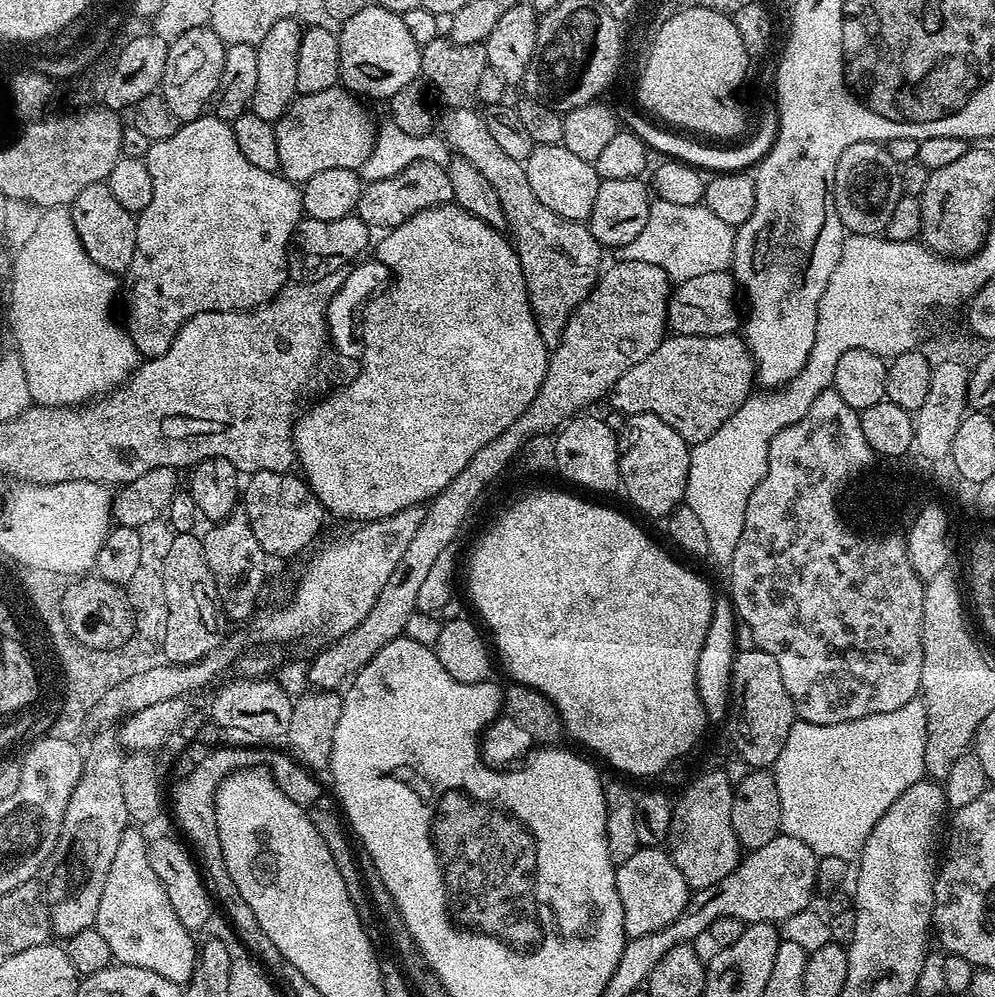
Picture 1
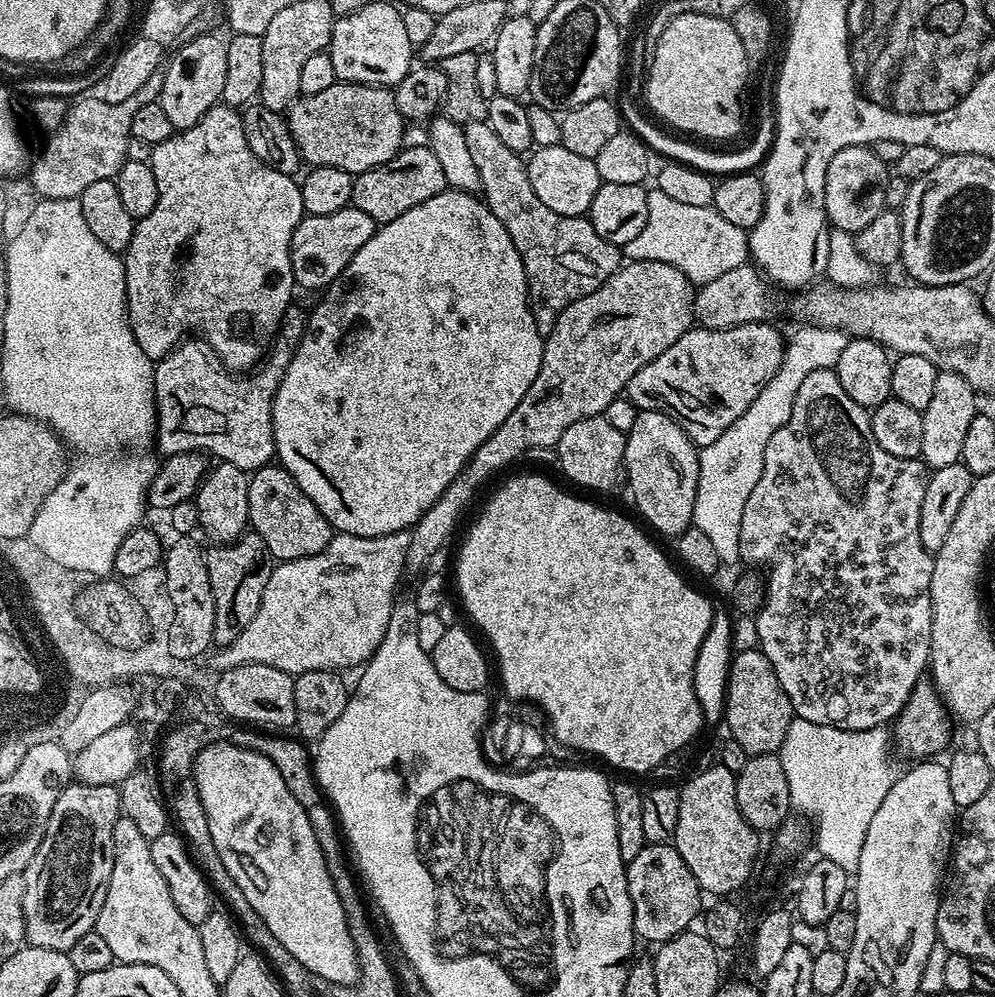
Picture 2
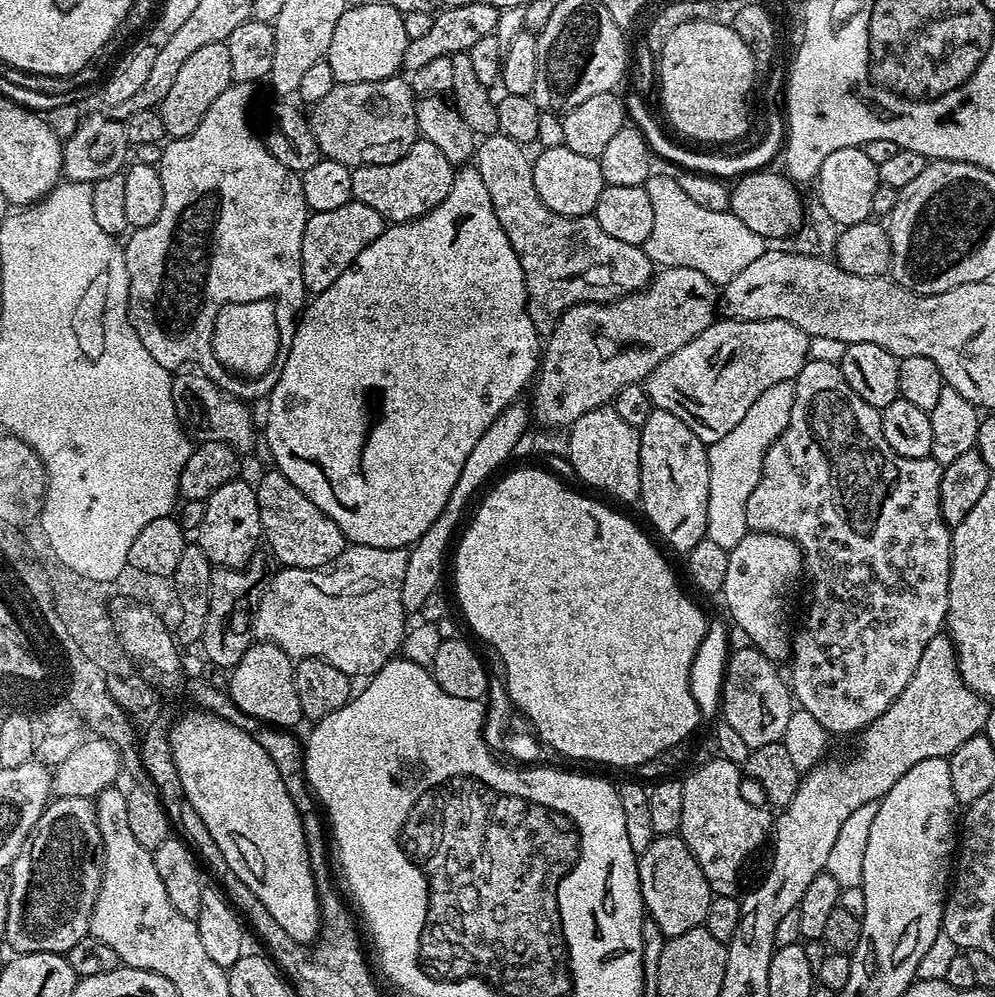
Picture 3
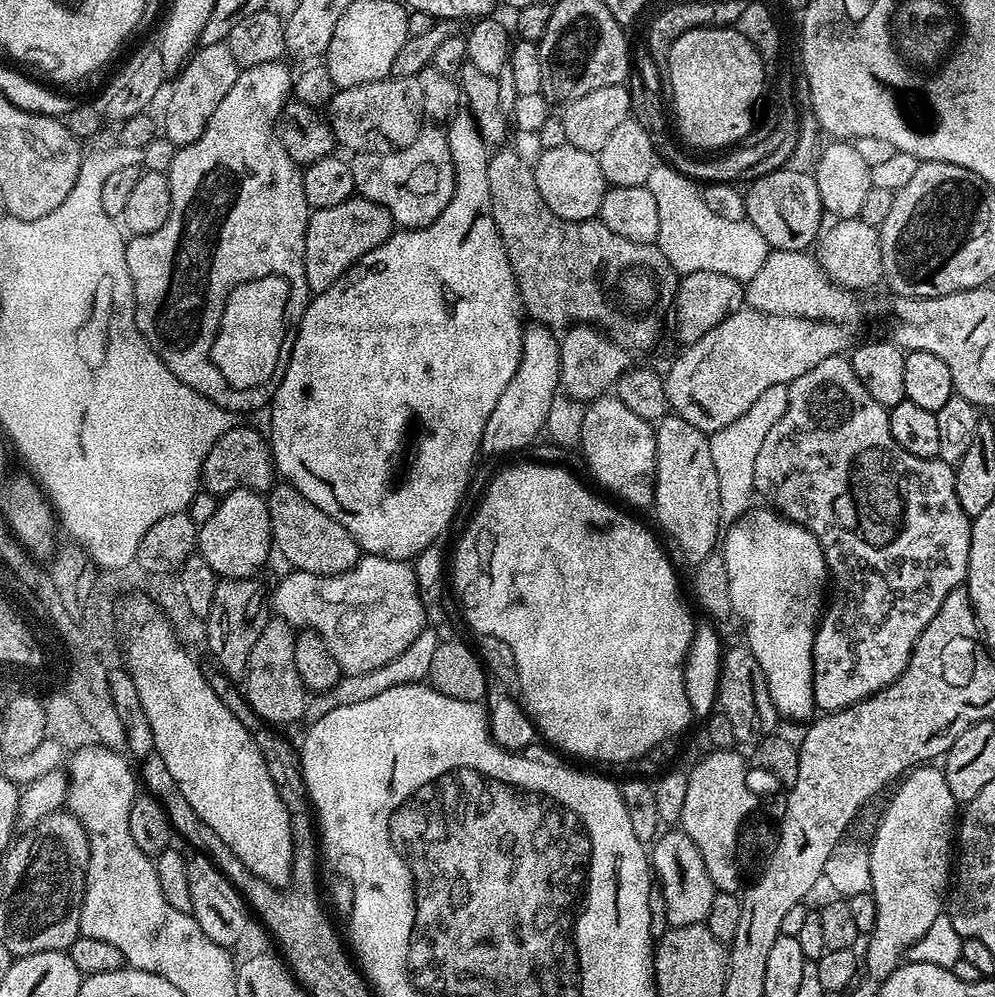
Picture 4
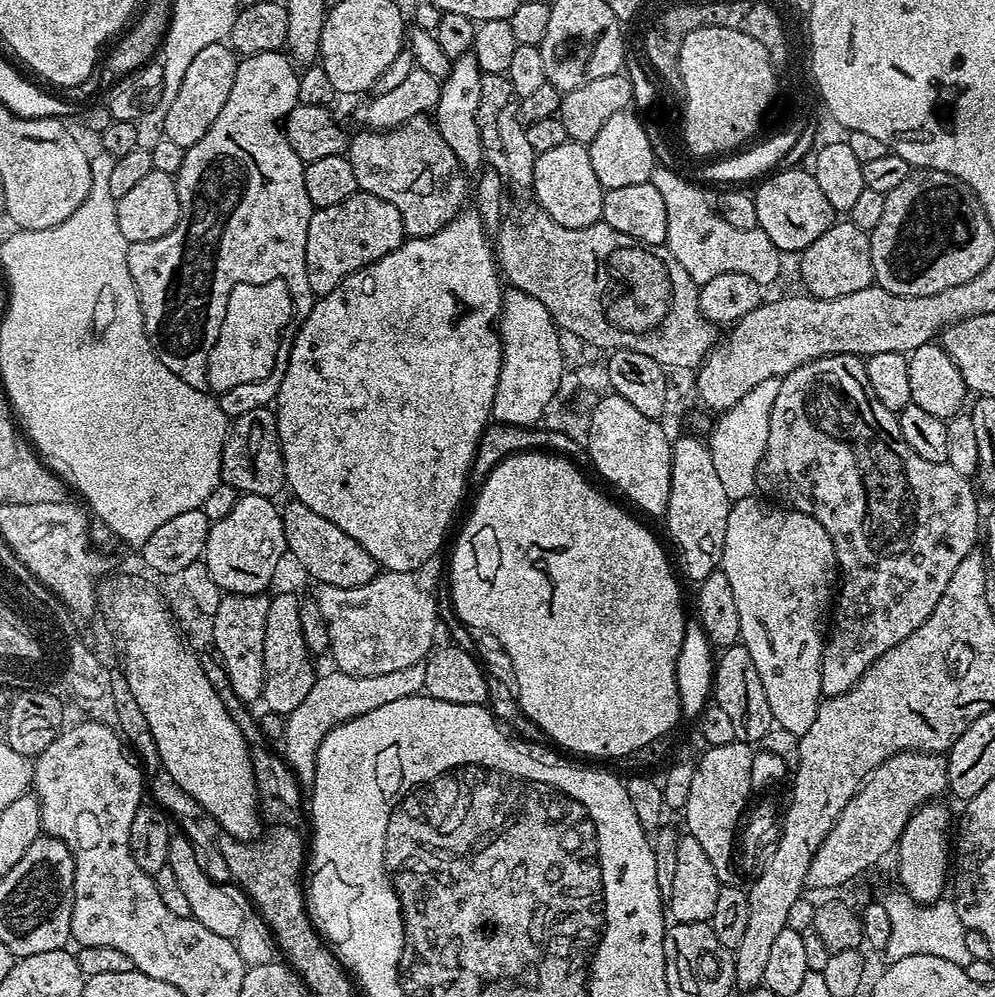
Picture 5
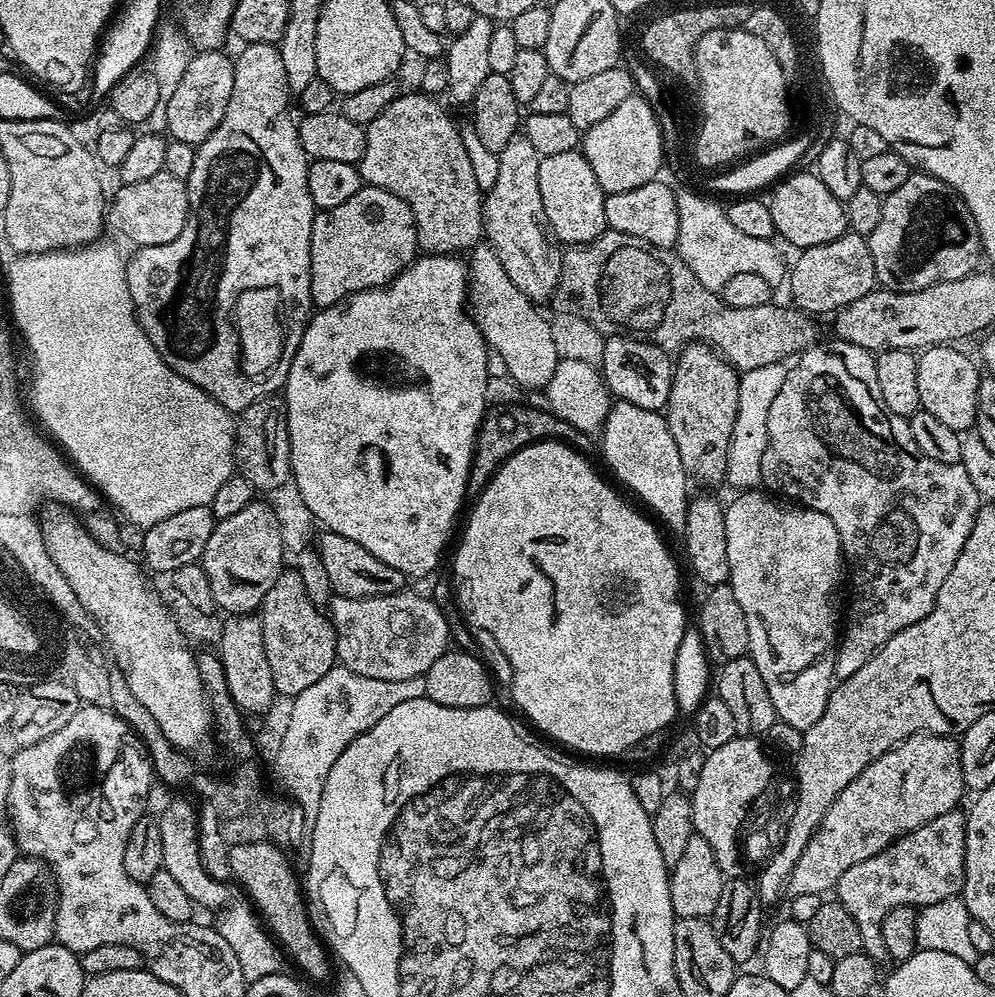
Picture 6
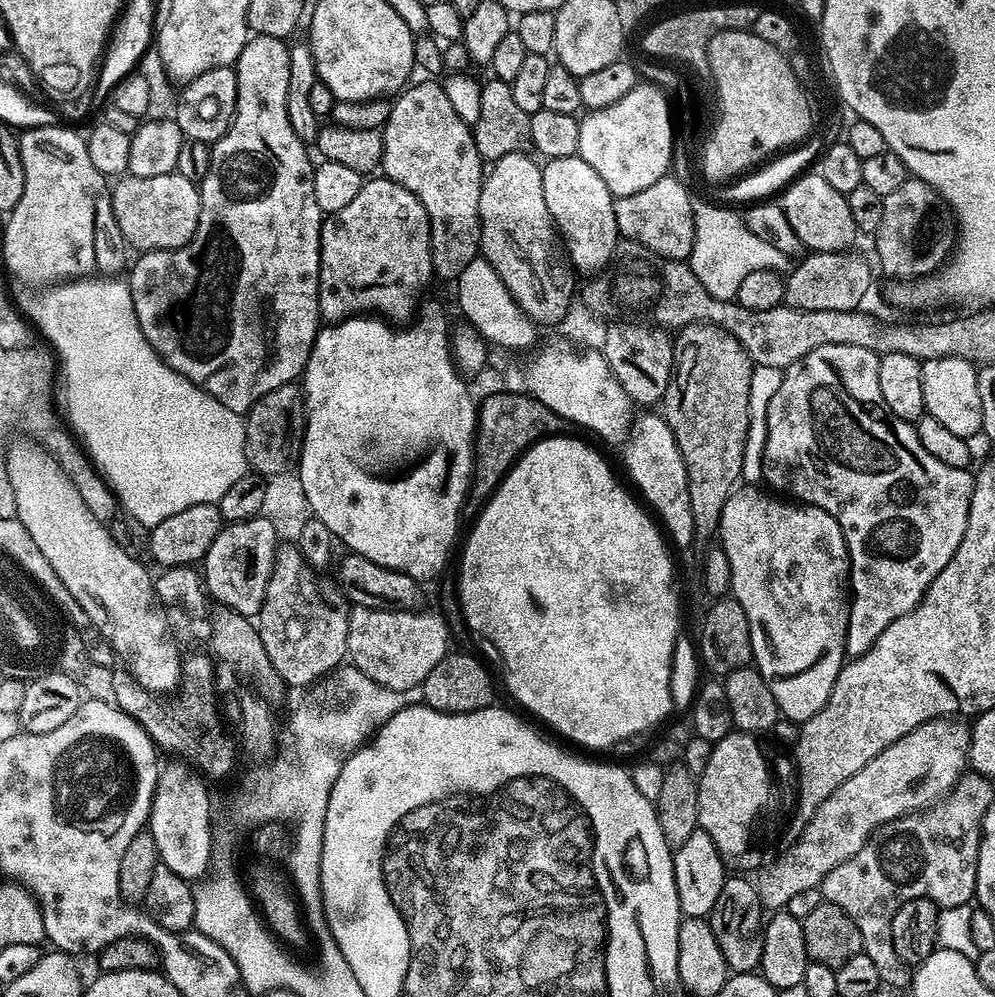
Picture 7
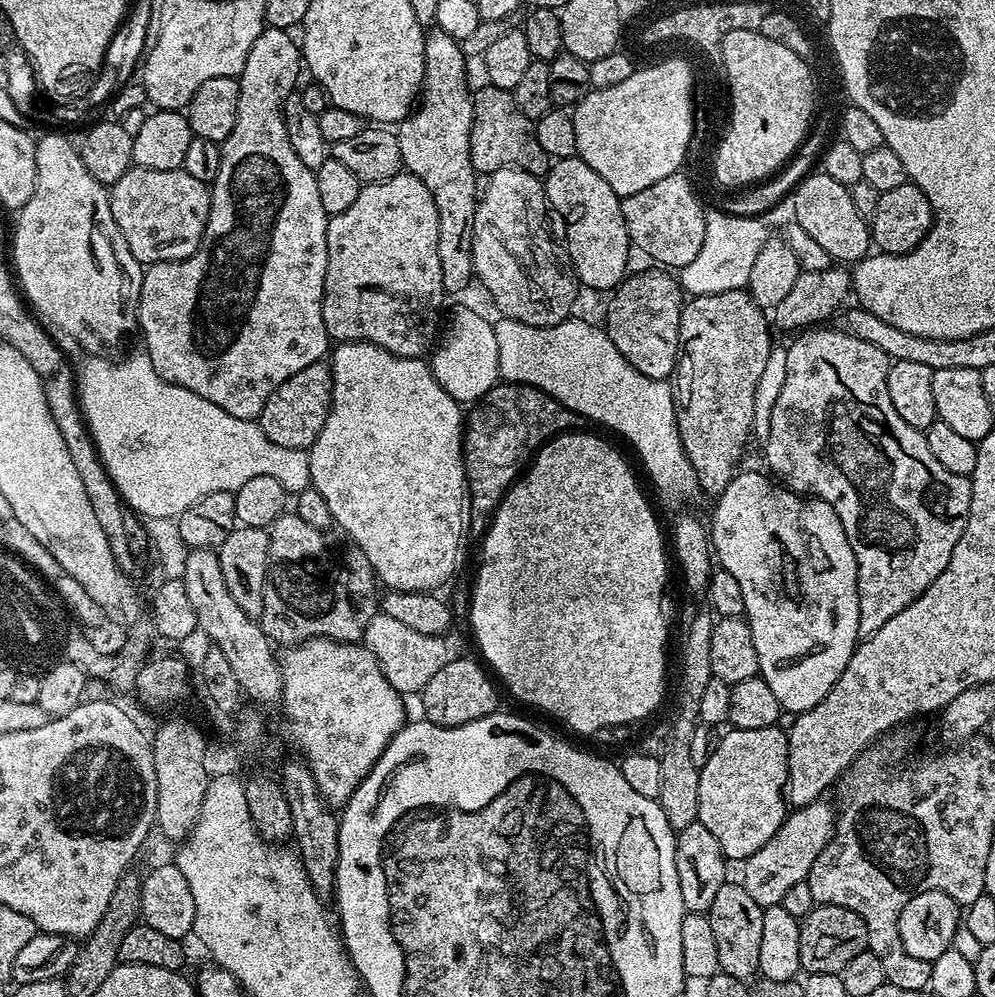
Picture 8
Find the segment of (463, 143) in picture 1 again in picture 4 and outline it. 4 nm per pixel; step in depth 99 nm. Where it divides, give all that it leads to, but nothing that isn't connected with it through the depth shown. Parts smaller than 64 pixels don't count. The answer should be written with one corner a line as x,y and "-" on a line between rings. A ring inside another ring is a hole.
496,150
488,157
488,169
486,170
486,178
490,178
490,206
494,214
494,226
498,226
498,234
502,238
502,246
506,250
506,258
510,262
510,266
514,272
516,285
520,291
520,302
525,313
532,315
533,321
539,322
553,330
564,330
569,326
577,324
587,324
593,328
599,328
605,333
608,339
613,340
615,344
619,344
621,348
631,350
633,353
644,352
647,348
652,348
656,344
656,339
660,336
660,331
664,328
664,315
669,315
670,309
673,307
676,299
676,285
678,283
678,274
670,266
670,262
666,262
666,258
662,254
662,250
655,244
643,244
642,242
630,242
630,238
622,238
618,234
614,234
610,230
610,226
606,226
599,218
595,220
567,220
566,218
558,218
558,214
554,214
542,202
542,198
538,194
538,186
536,185
536,173
533,165
528,164
516,152
500,152
504,150

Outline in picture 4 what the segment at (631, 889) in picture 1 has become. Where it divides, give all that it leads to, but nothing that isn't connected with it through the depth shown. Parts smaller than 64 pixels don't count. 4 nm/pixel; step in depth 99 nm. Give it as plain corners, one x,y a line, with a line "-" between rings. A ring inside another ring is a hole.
661,831
650,848
650,867
662,890
662,898
666,898
666,918
671,927
694,926
707,921
710,902
714,902
717,891
710,882
710,874
706,874
706,862
702,862
698,846
690,842
685,832

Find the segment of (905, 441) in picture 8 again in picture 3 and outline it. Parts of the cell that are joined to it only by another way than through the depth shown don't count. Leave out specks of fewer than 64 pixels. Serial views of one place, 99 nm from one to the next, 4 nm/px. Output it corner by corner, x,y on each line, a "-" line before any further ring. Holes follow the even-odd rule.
809,359
805,363
804,369
801,370
794,381
792,389
792,397
794,398
794,410
790,410
790,422
786,426
786,430
782,430
782,434
778,434
778,438
768,450
762,462
762,474
758,478
758,486
754,486
754,494
750,494
749,500
746,502
746,522
749,529
754,532
769,532
770,534
778,534
782,538
790,538
800,547
804,553
804,572
813,580
812,584
812,601
808,604
808,617
804,620
804,625
800,629
795,629
792,636
792,654
790,657
790,665
792,664
792,680
790,676
790,691
794,697
795,703
802,710
806,710
806,714
810,714
810,718
814,718
814,722
818,722
824,727
824,731
829,734
835,732
853,732
858,734
870,722
874,722
884,711
894,702
894,698
898,698
898,694
902,694
902,690
906,690
906,682
910,682
910,678
914,678
914,670
918,670
918,658
922,658
922,650
926,650
926,642
930,642
930,638
941,635
942,629
945,627
948,619
948,590
950,588
950,558
952,557
952,528
942,518
940,513
940,483
942,482
942,474
944,469
938,461
931,458
902,458
902,454
894,454
894,450
890,450
890,446
886,442
886,437
882,435
882,422
880,421
880,409
870,406
870,402
862,402
862,398
858,398
858,394
854,394
854,390
850,390
850,382
846,382
846,378
842,378
842,370
839,363
831,360

